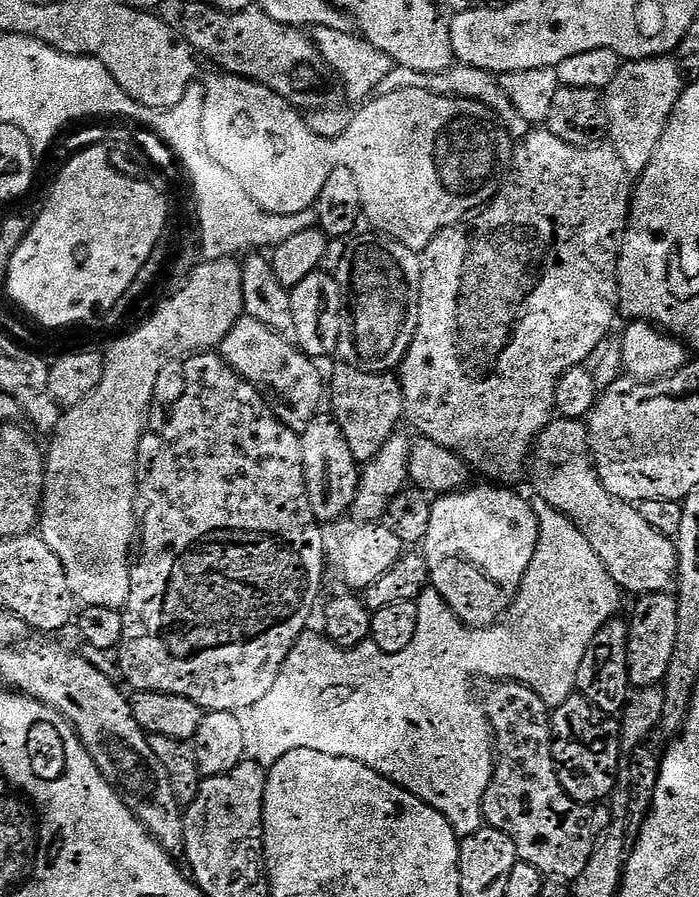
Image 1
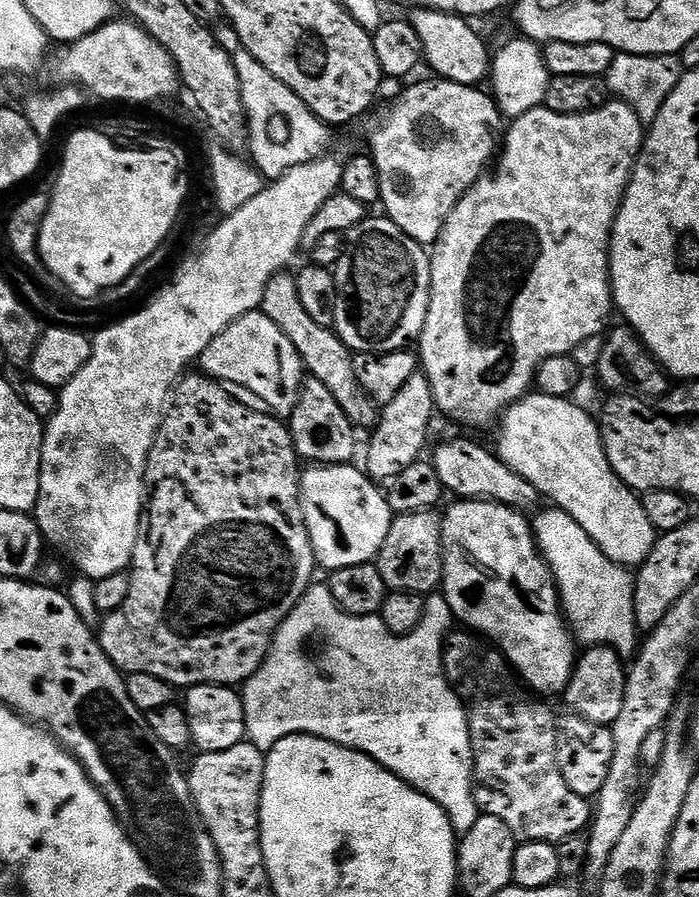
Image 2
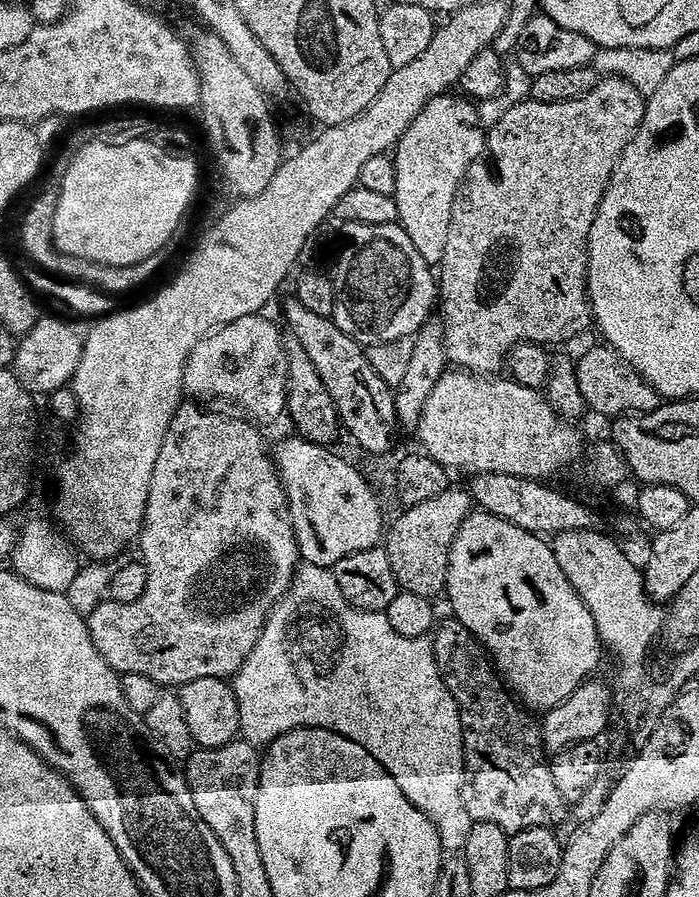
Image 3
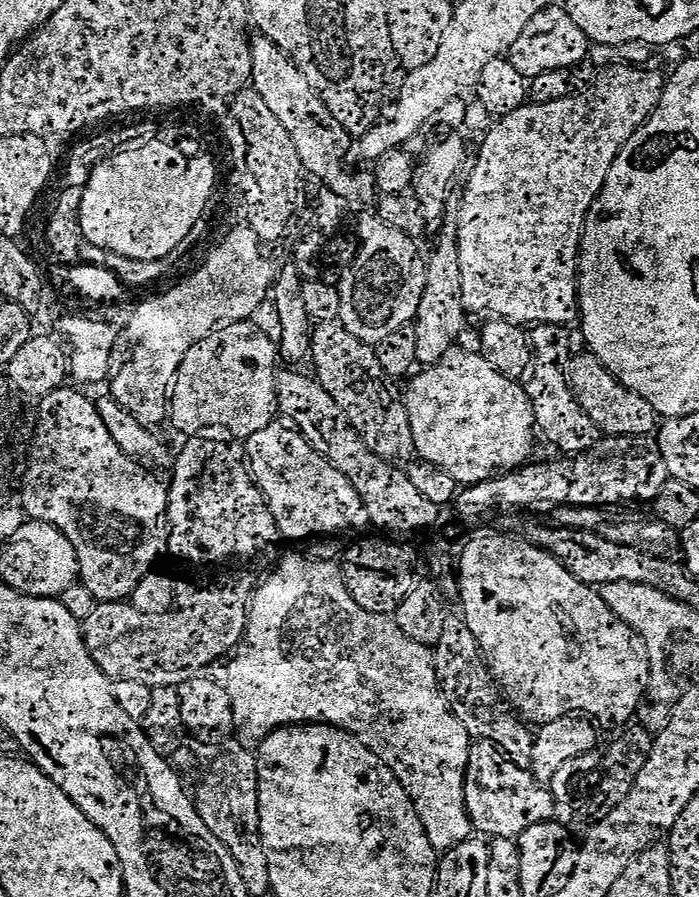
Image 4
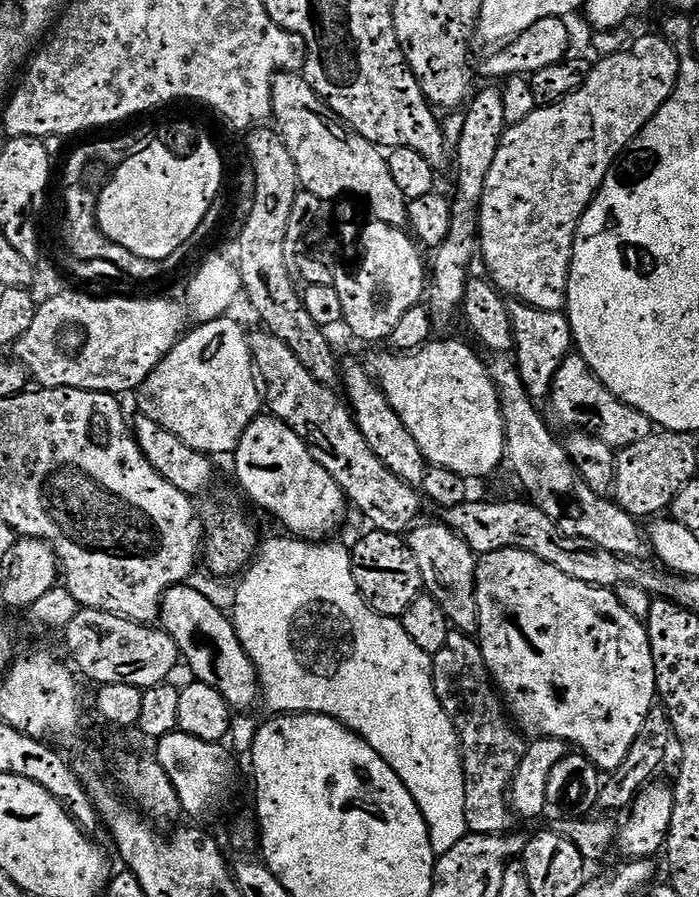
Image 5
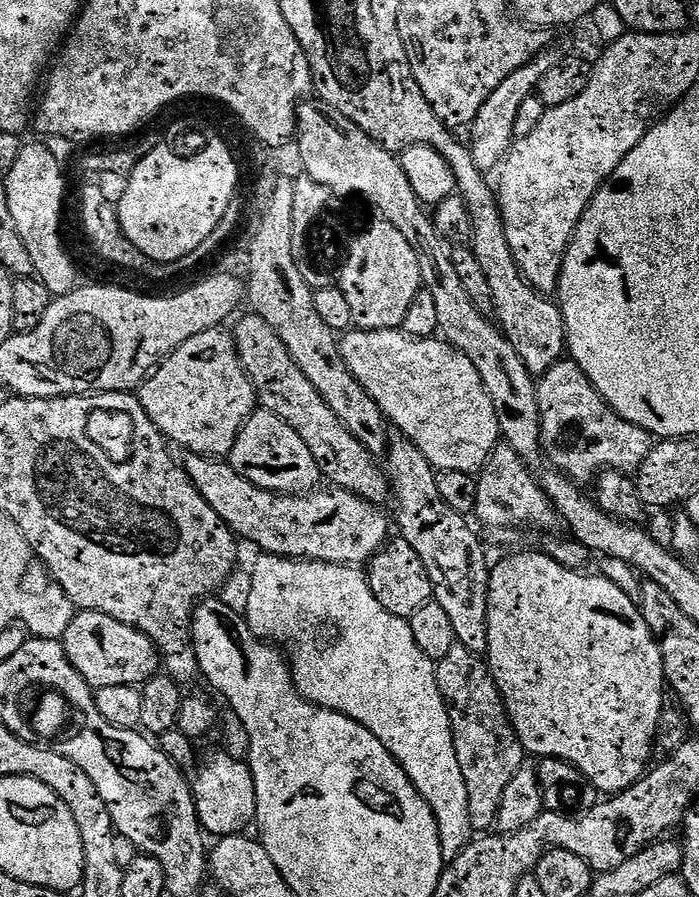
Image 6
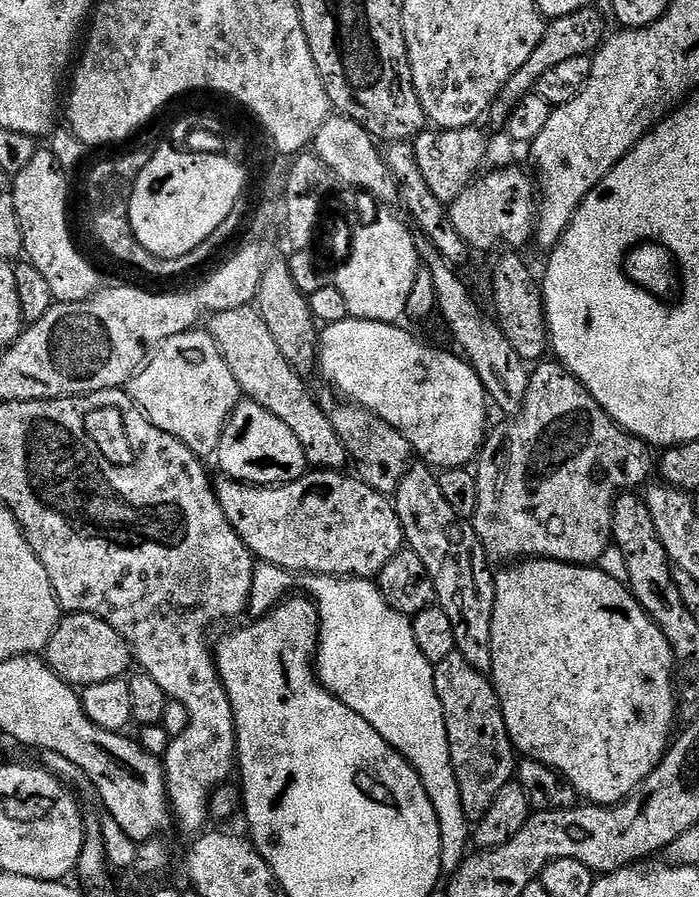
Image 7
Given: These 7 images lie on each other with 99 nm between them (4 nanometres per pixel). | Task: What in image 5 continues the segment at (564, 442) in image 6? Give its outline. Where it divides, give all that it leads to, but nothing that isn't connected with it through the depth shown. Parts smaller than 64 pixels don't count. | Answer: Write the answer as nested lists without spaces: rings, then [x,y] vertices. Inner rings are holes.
[[[573,354],[566,358],[552,383],[551,403],[556,403],[560,416],[576,430],[587,430],[613,450],[628,448],[634,442],[642,442],[654,434],[654,425],[646,414],[622,402],[604,383],[592,373],[583,356]]]

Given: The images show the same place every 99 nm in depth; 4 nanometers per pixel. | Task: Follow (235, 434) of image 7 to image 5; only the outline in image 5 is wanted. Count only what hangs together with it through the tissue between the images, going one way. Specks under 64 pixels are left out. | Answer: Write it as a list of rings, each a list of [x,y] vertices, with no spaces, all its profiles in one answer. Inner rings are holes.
[[[261,414],[240,439],[234,453],[236,480],[240,488],[256,504],[261,504],[272,516],[285,524],[293,537],[313,542],[324,542],[331,532],[340,528],[350,504],[344,492],[326,474],[326,470],[310,454],[308,447],[286,426],[271,414]]]

